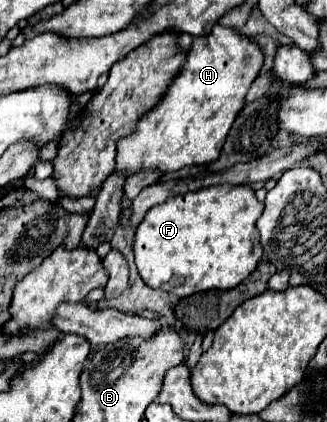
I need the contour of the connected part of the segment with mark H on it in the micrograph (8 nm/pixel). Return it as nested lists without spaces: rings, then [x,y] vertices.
[[[214,25],[208,37],[196,37],[184,65],[166,87],[162,99],[140,117],[128,137],[118,141],[116,171],[124,175],[140,169],[178,171],[186,165],[216,161],[262,63],[264,53],[260,45],[230,27]]]

